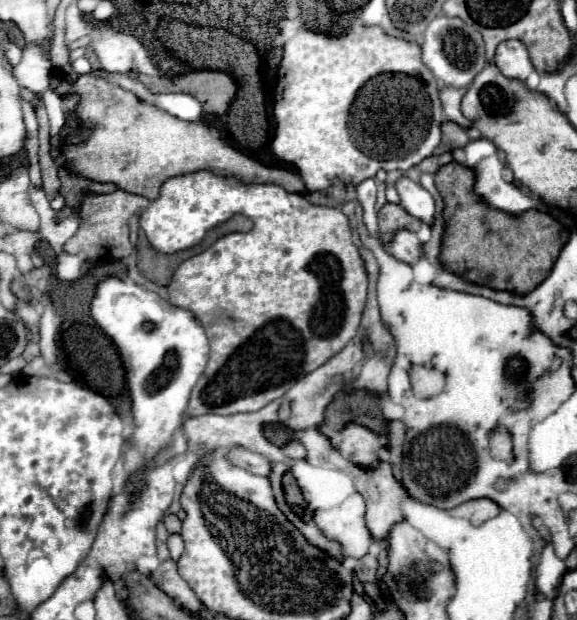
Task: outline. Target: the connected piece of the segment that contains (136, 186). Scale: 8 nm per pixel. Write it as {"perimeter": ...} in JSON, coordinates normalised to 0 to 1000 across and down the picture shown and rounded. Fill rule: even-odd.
{"perimeter":[[[144,121],[133,134],[99,131],[95,147],[102,153],[133,147],[144,163],[137,166],[133,189],[161,205],[161,218],[140,234],[109,234],[109,253],[120,260],[123,273],[151,289],[175,295],[199,295],[206,305],[255,318],[258,324],[272,321],[279,298],[293,285],[314,285],[338,276],[366,276],[376,282],[411,285],[432,295],[477,295],[501,311],[536,311],[522,282],[515,276],[497,276],[487,269],[463,269],[380,221],[373,205],[362,205],[355,195],[317,195],[307,192],[269,169],[241,163],[231,150],[161,121]]]}

